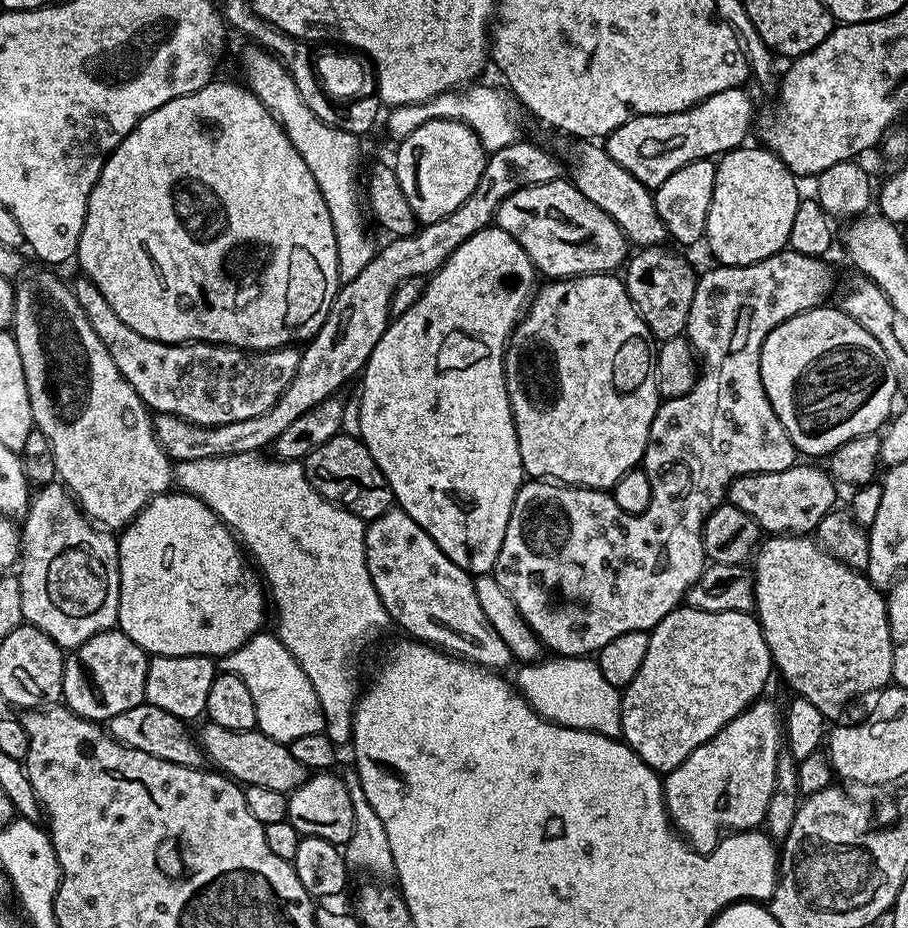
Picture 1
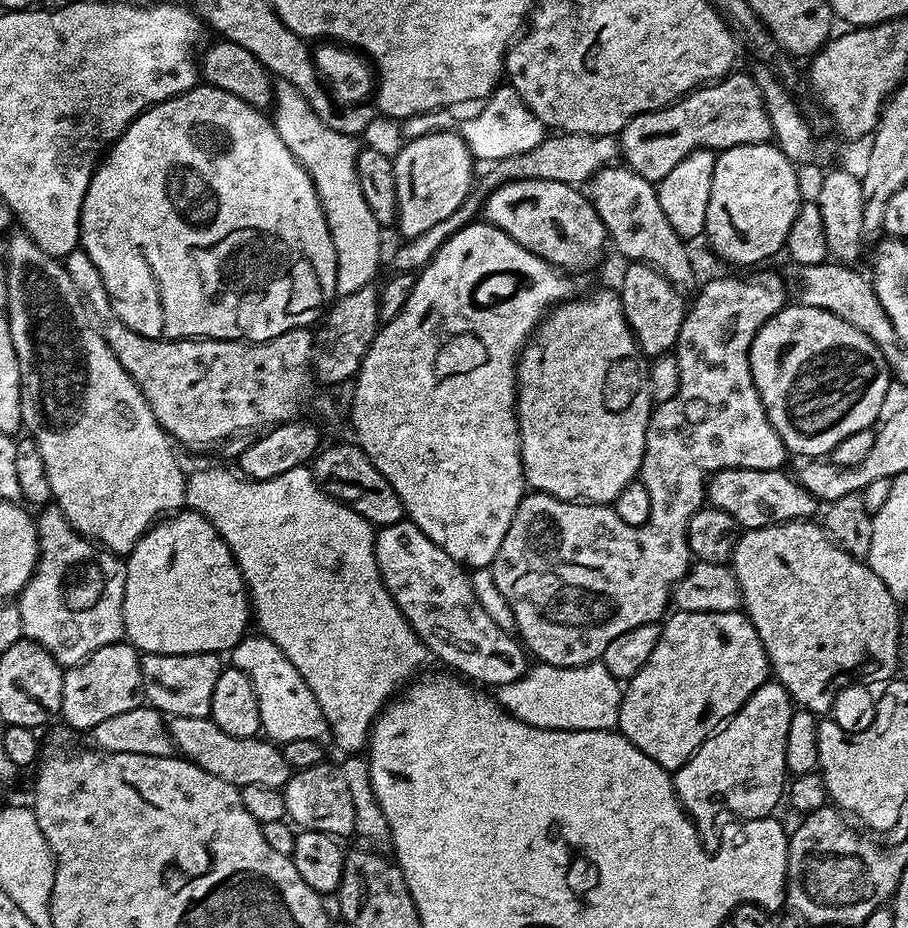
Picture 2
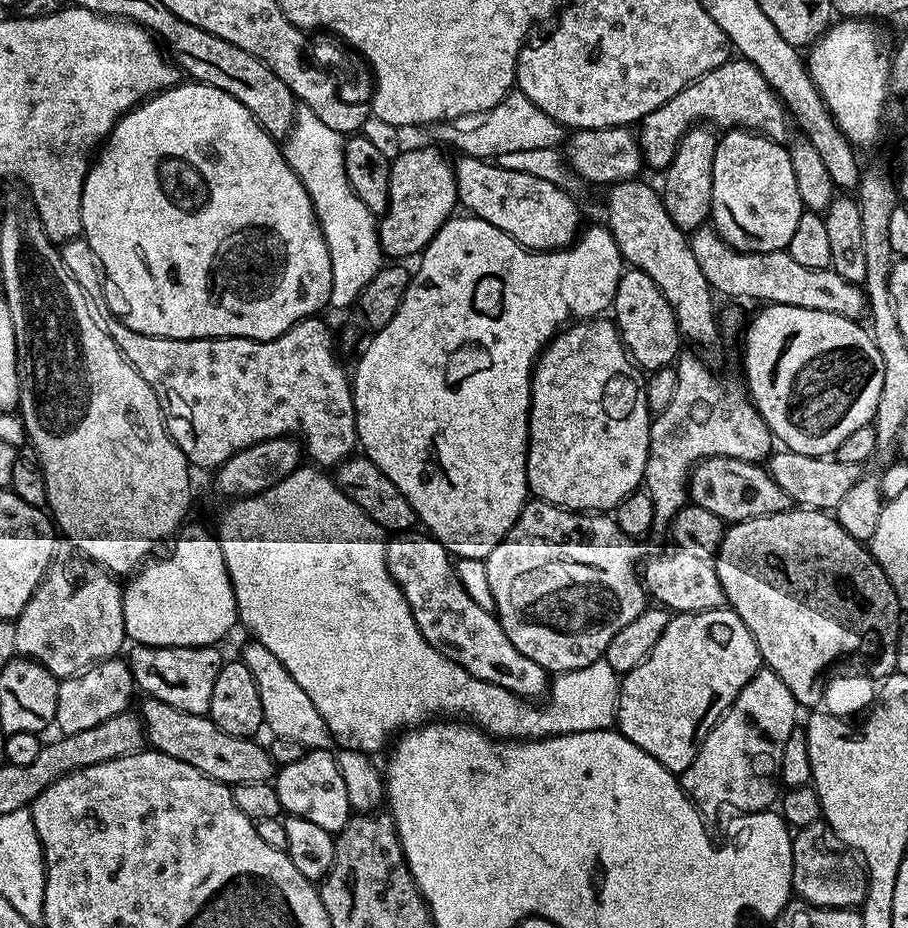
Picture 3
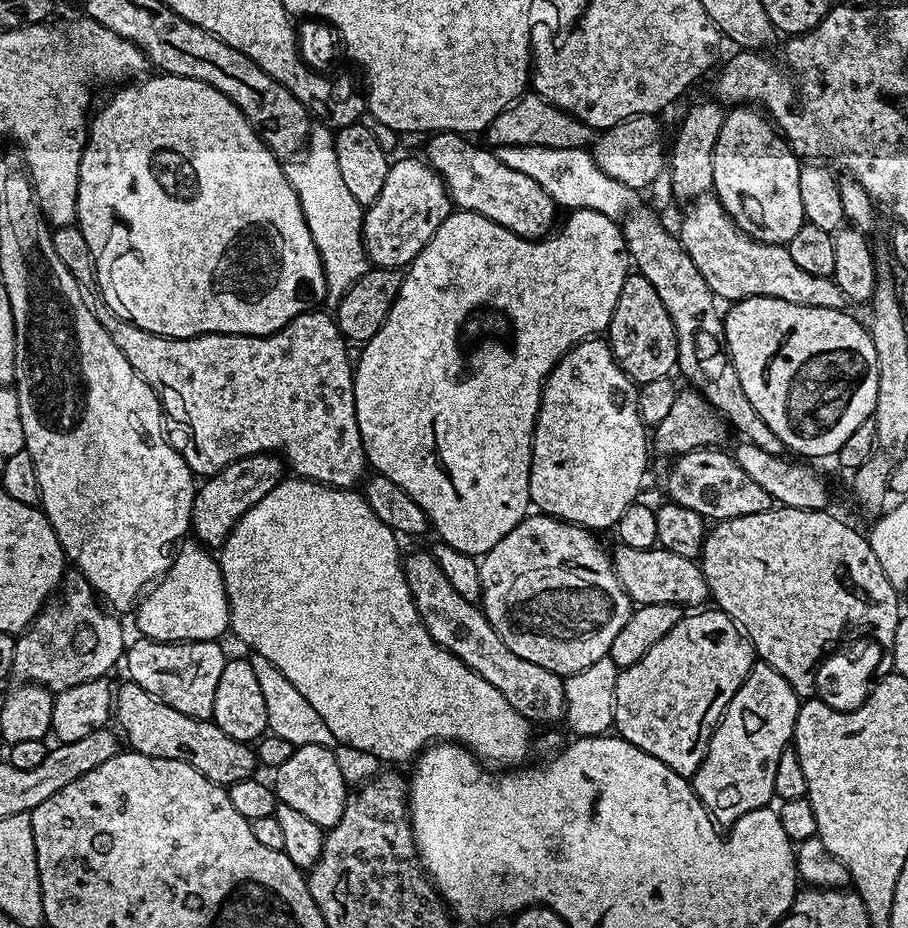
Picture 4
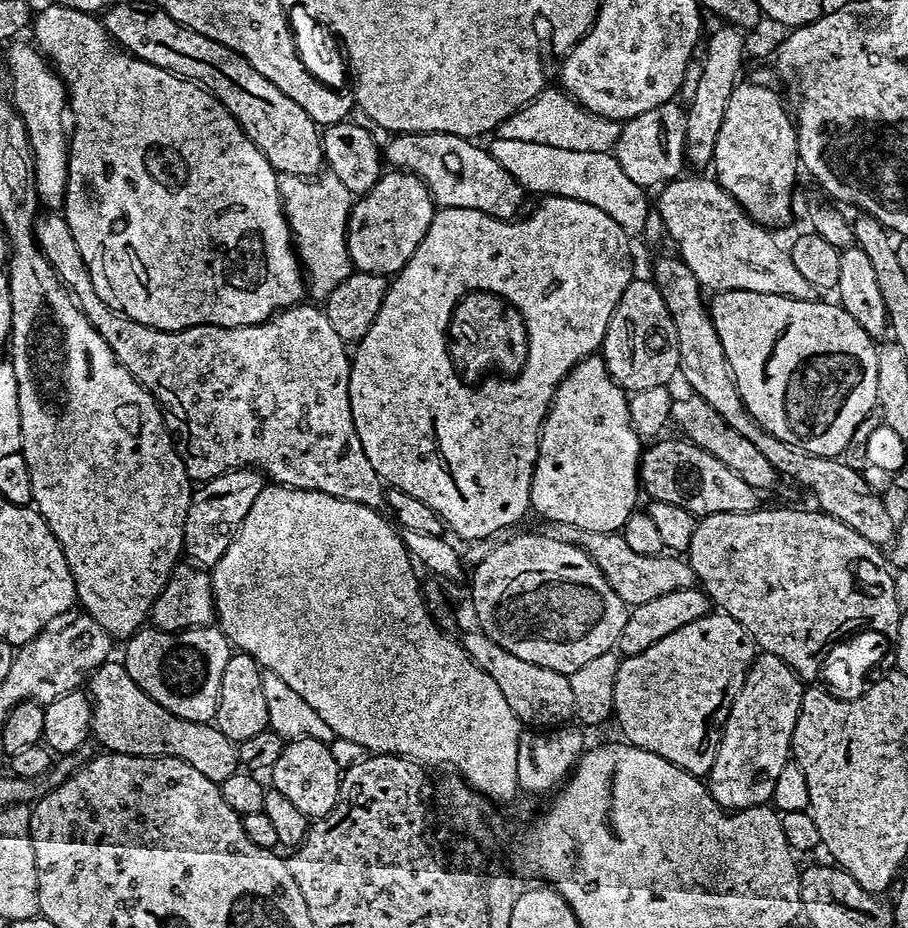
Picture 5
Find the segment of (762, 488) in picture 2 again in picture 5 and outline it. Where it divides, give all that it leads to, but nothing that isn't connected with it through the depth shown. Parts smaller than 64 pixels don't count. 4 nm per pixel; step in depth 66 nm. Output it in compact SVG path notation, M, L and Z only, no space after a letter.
M683 438L657 439L640 453L640 487L649 501L670 502L670 506L682 506L699 518L710 514L746 514L761 507L761 493L738 478L714 454L702 450Z

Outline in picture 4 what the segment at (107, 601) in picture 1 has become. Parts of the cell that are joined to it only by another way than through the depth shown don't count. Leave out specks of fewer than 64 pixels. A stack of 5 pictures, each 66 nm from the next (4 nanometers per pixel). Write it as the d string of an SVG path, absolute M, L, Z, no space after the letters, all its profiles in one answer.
M69 571L65 575L55 599L45 603L35 620L16 636L12 676L20 682L40 684L53 694L64 692L67 688L73 688L82 682L107 677L109 675L107 672L119 660L121 663L126 652L124 628L115 619L119 620L111 611L106 610L105 605L101 603L96 593L93 592L88 579L81 576L79 571Z

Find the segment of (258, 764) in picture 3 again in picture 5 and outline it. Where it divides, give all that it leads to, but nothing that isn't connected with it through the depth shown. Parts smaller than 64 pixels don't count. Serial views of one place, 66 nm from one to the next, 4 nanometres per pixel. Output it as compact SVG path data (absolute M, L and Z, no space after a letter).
M112 663L101 664L86 681L86 691L92 701L92 736L101 744L101 749L104 752L117 752L127 756L178 758L182 762L194 766L194 770L198 770L198 774L202 774L202 778L210 778L210 782L218 785L226 778L230 778L230 774L238 771L241 763L237 741L226 738L226 734L222 734L222 730L216 727L215 723L190 722L186 718L178 718L178 714L170 714L170 710L166 710L166 706L154 702L154 698L150 698L150 694L146 694L146 690L142 690L142 686L138 686L138 682L134 682L134 678L130 678L123 663Z

